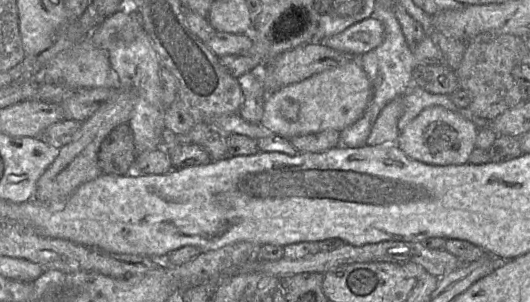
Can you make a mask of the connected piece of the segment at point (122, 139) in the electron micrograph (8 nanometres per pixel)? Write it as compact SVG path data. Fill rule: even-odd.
M130 126L114 128L101 143L98 166L102 173L122 176L135 172L136 150Z

